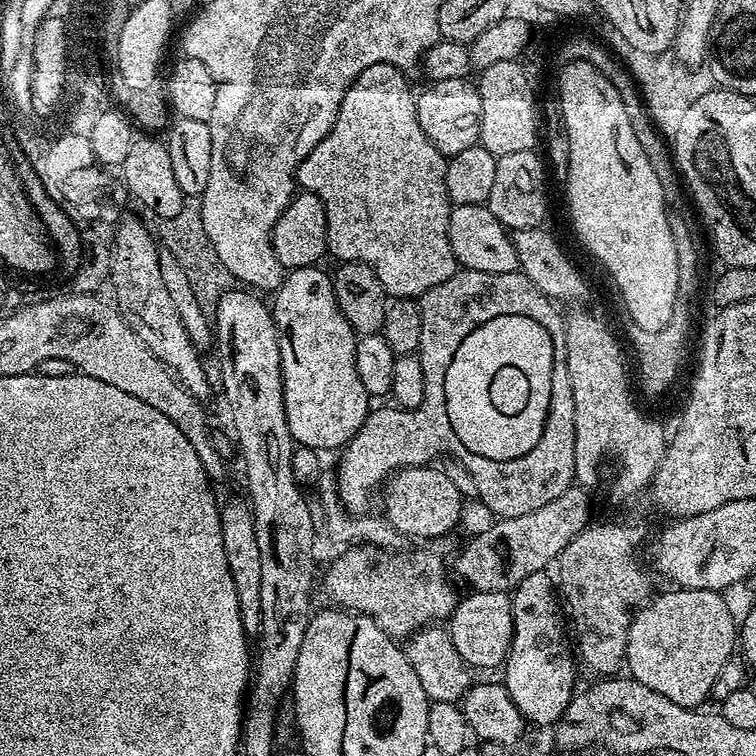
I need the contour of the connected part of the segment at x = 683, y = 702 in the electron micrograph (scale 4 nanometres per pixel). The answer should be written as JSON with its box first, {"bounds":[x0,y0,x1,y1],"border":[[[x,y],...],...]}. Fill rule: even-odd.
{"bounds":[626,586,738,708],"border":[[[679,586],[671,589],[673,592],[664,592],[653,595],[643,606],[636,609],[632,621],[630,622],[630,630],[628,631],[628,641],[626,642],[626,672],[631,679],[642,682],[642,686],[650,686],[650,690],[654,690],[654,694],[662,694],[662,698],[670,698],[670,702],[678,702],[678,706],[683,708],[700,708],[703,700],[706,701],[711,697],[712,687],[714,686],[714,678],[718,678],[718,673],[722,671],[722,666],[726,666],[726,662],[733,659],[734,652],[732,647],[738,644],[738,620],[732,617],[732,608],[723,599],[721,593],[711,592],[710,590],[694,590],[693,588],[681,588]]]}

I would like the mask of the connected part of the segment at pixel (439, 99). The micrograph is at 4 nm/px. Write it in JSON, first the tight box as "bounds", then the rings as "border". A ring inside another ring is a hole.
{"bounds":[416,78,482,156],"border":[[[446,78],[433,80],[427,86],[419,89],[416,98],[418,110],[418,126],[430,142],[445,156],[462,154],[462,150],[470,150],[470,146],[480,142],[480,123],[482,122],[482,98],[480,89],[468,78]]]}

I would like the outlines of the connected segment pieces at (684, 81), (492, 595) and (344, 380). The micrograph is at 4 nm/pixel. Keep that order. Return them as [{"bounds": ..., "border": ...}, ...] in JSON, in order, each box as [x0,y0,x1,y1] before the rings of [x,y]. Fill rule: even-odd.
[{"bounds":[626,52,710,136],"border":[[[636,52],[633,57],[632,61],[627,61],[626,67],[636,81],[652,123],[656,125],[661,136],[676,136],[678,122],[682,122],[682,114],[686,114],[686,110],[690,110],[690,106],[694,106],[694,102],[698,102],[698,98],[702,98],[702,94],[710,87],[705,73],[680,63],[668,54],[647,56],[645,52]]]},{"bounds":[447,592,514,669],"border":[[[473,592],[461,595],[456,602],[456,609],[447,621],[448,633],[452,635],[454,650],[462,654],[469,668],[499,669],[508,659],[512,645],[514,618],[512,617],[512,597],[506,592]]]},{"bounds":[270,269,370,450],"border":[[[291,269],[276,289],[276,301],[271,301],[270,307],[276,330],[283,337],[280,361],[284,405],[293,441],[301,448],[340,450],[358,434],[370,411],[370,397],[354,366],[358,334],[338,310],[332,277],[322,269]]]}]

